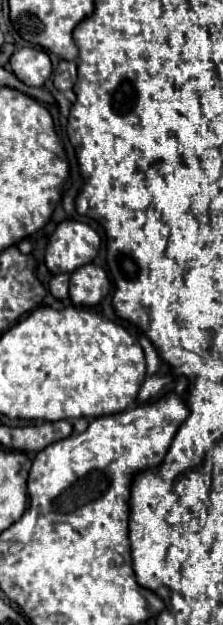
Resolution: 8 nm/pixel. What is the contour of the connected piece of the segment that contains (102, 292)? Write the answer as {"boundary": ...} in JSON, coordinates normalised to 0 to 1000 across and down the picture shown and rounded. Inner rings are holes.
{"boundary":[[[395,421],[314,437],[314,478],[332,488],[430,488],[484,472],[493,450],[448,424]]]}

